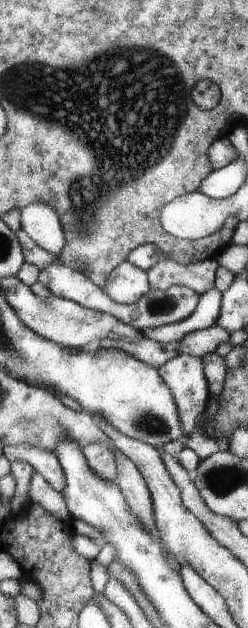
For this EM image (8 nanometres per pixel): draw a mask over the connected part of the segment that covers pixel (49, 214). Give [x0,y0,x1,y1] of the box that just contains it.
[20,203,64,255]

